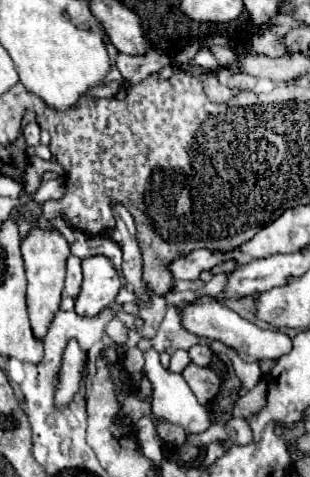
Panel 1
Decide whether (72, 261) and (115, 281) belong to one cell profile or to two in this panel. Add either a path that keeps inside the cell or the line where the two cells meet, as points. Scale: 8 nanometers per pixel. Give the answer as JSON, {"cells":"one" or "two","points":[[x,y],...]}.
{"cells":"two","points":[[75,299],[77,299],[83,281],[82,259]]}

